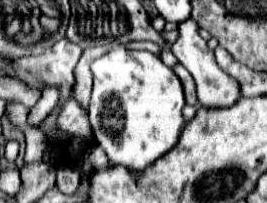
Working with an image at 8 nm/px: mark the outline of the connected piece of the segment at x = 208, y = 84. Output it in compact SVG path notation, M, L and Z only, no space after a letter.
M186 19L186 21L182 21L178 25L178 39L176 39L176 43L170 49L176 55L176 59L192 73L192 77L196 81L198 101L202 103L202 107L230 107L232 103L238 101L238 97L240 97L238 83L232 77L228 77L216 65L214 53L208 49L206 41L200 37L200 27L194 23L194 19Z

